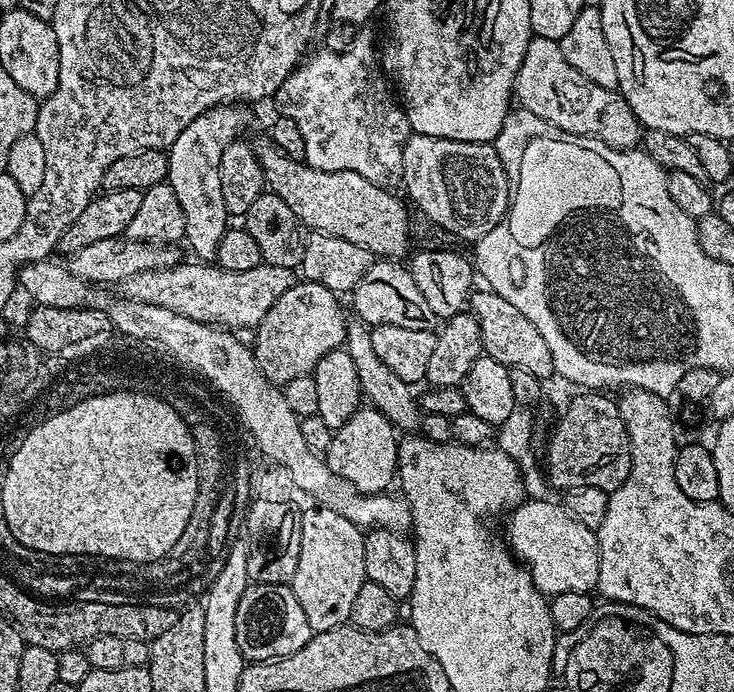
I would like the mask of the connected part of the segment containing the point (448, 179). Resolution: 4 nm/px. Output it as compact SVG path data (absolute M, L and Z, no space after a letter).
M411 135L404 147L404 171L402 180L408 183L411 203L418 207L438 226L448 233L475 242L505 222L510 207L509 169L496 153L495 143L475 144L461 140L447 140L433 136Z

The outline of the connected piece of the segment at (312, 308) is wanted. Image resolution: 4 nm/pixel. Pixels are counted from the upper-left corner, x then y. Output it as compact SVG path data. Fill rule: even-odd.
M309 280L293 284L286 294L282 294L254 332L254 355L260 373L277 386L315 373L318 362L347 341L350 320L344 317L340 300L337 293Z

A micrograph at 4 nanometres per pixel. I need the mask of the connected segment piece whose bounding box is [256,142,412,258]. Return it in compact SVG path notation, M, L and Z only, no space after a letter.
M271 142L259 145L256 157L260 160L267 187L276 192L278 198L282 198L282 202L290 206L290 210L294 210L305 229L330 234L334 238L346 238L346 242L354 242L354 246L370 250L376 258L404 258L400 256L409 255L408 243L412 240L412 224L408 221L409 205L404 205L394 193L387 192L383 183L367 180L362 178L362 174L354 174L350 170L323 172L311 168L306 162L290 159Z

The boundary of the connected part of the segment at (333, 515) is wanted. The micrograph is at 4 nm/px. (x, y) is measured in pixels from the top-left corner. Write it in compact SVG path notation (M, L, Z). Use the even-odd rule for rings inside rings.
M312 506L300 512L298 567L291 582L294 598L306 614L313 634L335 632L352 619L354 597L366 579L365 533L350 518L342 518L333 508Z

